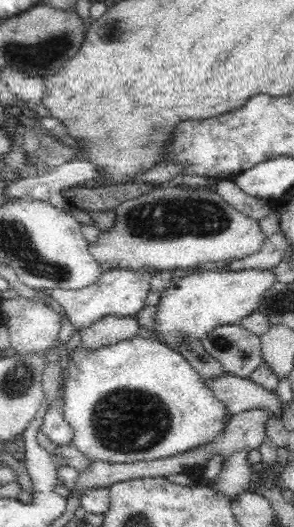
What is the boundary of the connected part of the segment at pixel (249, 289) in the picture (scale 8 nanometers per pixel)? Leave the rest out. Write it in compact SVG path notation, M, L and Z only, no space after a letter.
M260 269L197 270L185 277L173 277L169 286L160 293L152 329L170 347L193 339L201 341L215 327L239 324L241 319L255 312L263 292L275 282L272 270Z

